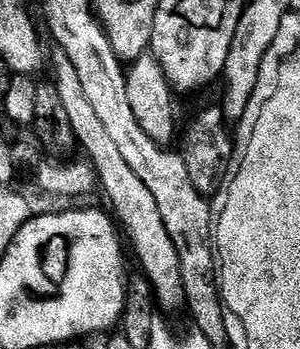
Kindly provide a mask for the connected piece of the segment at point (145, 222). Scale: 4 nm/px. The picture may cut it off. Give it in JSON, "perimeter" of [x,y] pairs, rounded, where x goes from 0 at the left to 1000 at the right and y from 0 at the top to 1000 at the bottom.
{"perimeter":[[[187,132],[177,152],[163,158],[163,203],[177,218],[177,235],[190,255],[203,292],[230,335],[230,350],[243,358],[260,418],[277,421],[287,453],[317,484],[317,510],[327,533],[343,536],[357,556],[357,570],[370,579],[367,602],[417,676],[420,693],[450,716],[450,731],[463,739],[473,785],[490,791],[503,808],[503,831],[517,840],[517,865],[533,883],[557,891],[583,891],[613,877],[623,865],[617,845],[617,817],[603,805],[603,748],[590,736],[590,713],[577,691],[563,682],[563,668],[550,659],[550,639],[537,633],[537,610],[523,602],[523,576],[510,567],[510,553],[483,533],[483,519],[430,484],[430,470],[417,461],[417,447],[390,430],[390,415],[363,393],[363,378],[350,372],[340,350],[323,338],[323,321],[310,315],[310,301],[283,278],[283,255],[270,232],[257,223],[257,198],[243,198],[243,175],[230,175],[230,152],[217,140]]]}

